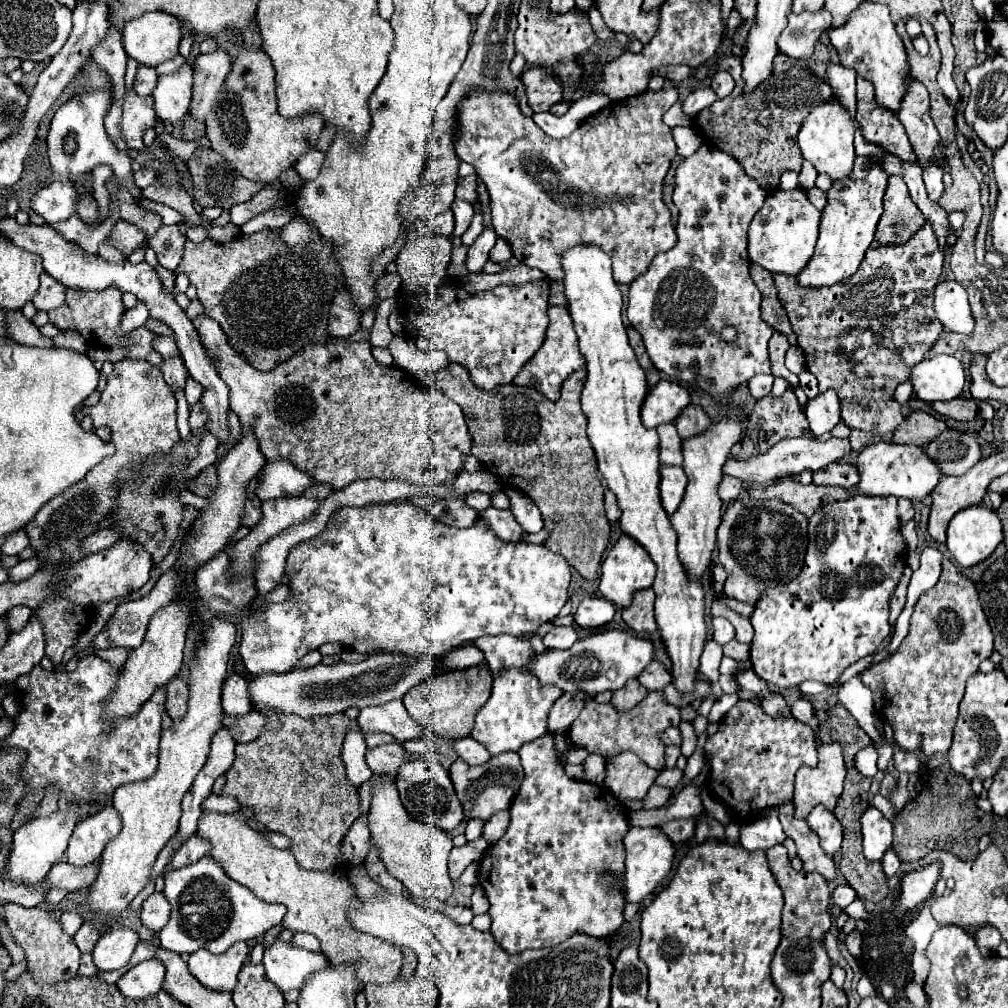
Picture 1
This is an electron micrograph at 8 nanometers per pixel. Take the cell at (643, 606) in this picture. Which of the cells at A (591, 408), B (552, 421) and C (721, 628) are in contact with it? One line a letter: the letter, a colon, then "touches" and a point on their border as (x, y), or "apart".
A: touches (654, 608)
B: apart
C: apart

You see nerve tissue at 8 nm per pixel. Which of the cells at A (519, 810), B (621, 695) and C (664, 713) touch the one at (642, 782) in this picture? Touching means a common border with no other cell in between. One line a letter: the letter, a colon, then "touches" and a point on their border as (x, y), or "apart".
A: touches (612, 793)
B: apart
C: touches (637, 757)

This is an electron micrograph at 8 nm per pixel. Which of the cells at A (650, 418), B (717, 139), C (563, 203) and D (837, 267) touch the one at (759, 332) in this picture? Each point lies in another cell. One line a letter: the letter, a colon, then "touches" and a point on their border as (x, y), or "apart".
A: touches (679, 381)
B: touches (740, 164)
C: touches (659, 254)
D: apart

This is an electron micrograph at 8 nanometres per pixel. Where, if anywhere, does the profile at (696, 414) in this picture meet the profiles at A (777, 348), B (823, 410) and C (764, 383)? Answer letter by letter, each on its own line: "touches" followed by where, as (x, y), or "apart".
A: apart
B: apart
C: apart

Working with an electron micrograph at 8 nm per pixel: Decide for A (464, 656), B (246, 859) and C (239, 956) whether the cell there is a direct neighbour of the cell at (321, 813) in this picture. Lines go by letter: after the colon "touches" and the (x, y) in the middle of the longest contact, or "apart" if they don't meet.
A: apart
B: touches (308, 869)
C: apart

